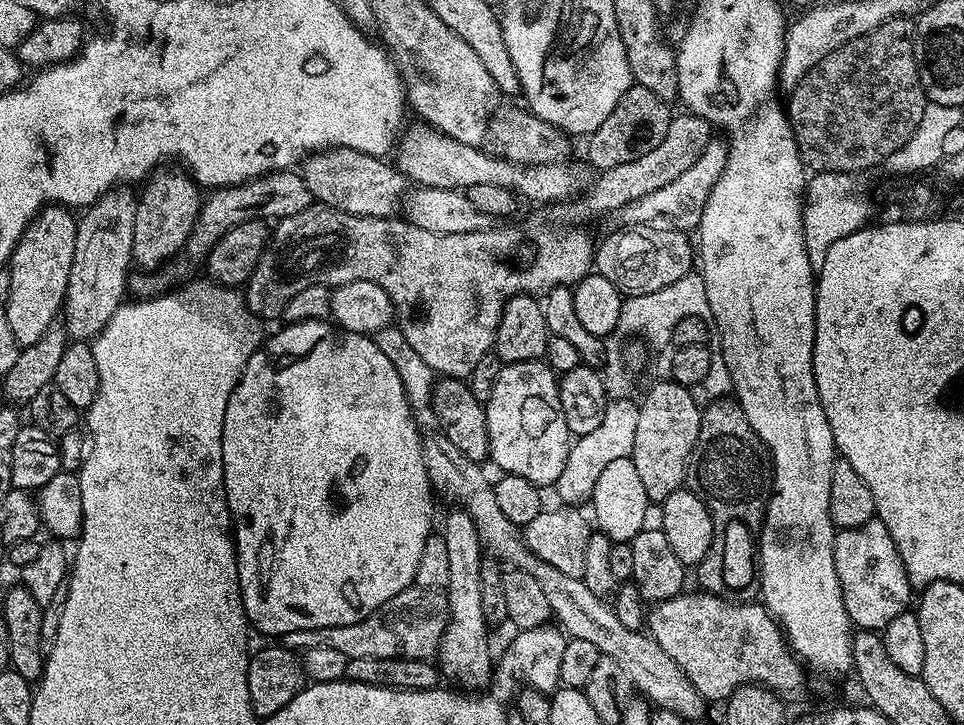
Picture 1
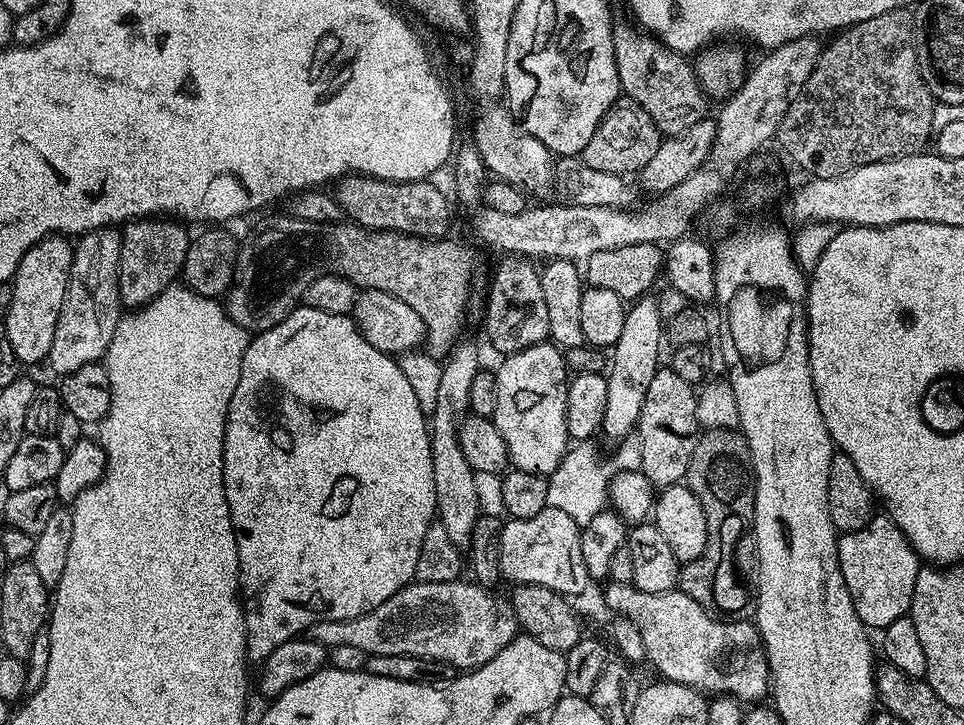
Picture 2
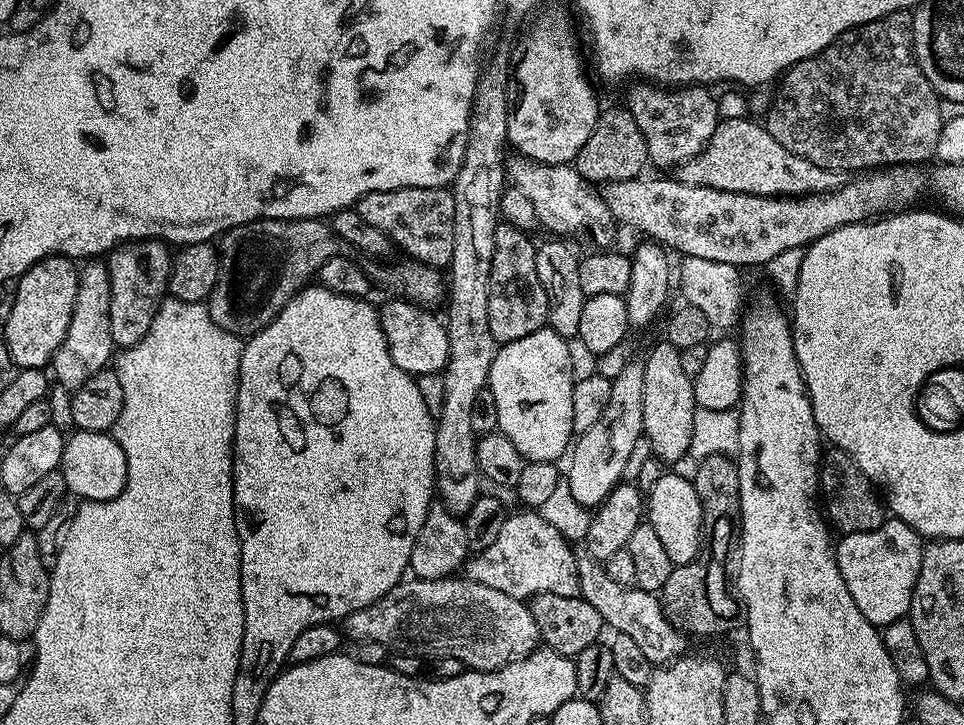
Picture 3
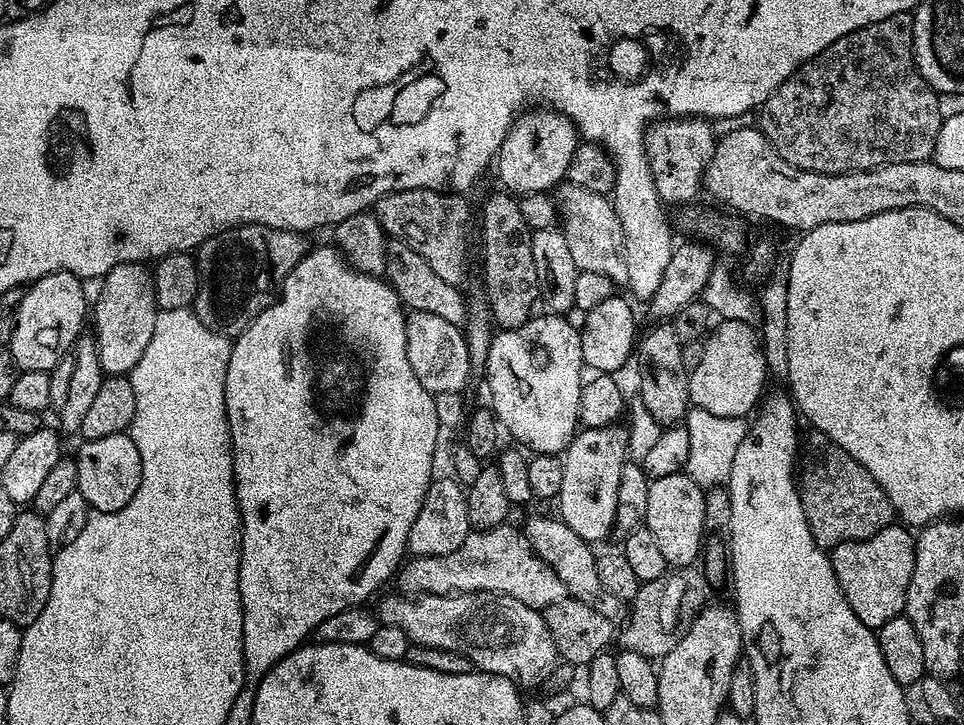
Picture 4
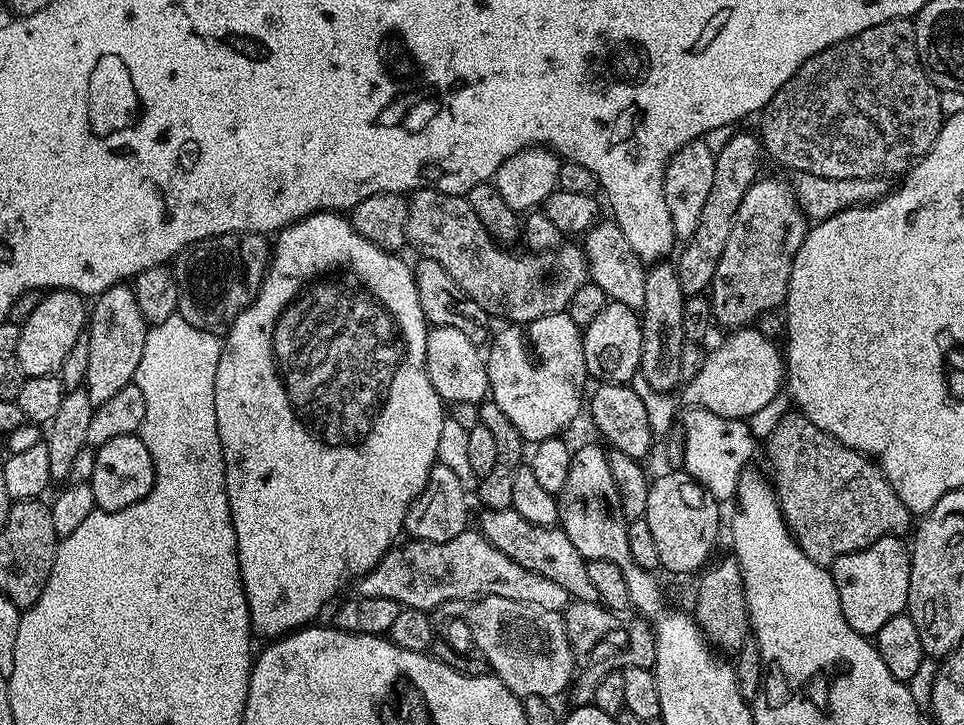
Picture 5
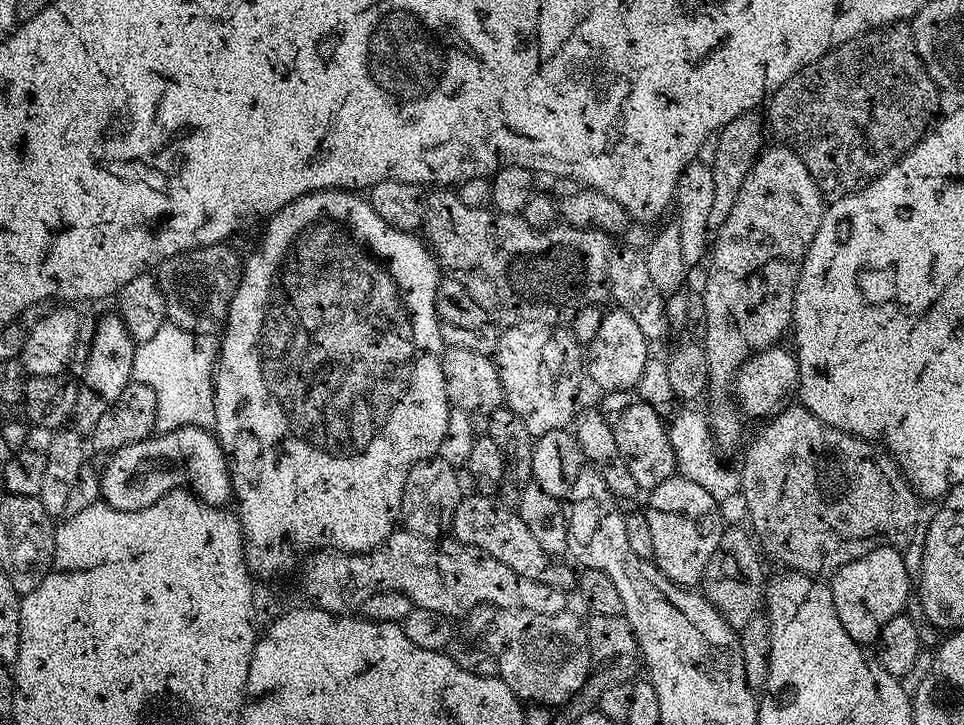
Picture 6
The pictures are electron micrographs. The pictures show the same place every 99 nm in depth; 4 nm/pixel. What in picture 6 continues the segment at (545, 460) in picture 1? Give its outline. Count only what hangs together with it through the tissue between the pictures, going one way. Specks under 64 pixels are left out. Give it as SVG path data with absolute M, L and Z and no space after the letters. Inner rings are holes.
M521 326L519 328L504 328L500 332L500 342L494 353L496 369L502 382L504 391L504 404L522 422L526 422L526 430L530 430L533 438L546 434L550 430L568 428L573 423L578 411L576 395L580 392L580 379L586 376L586 356L571 331L560 326Z

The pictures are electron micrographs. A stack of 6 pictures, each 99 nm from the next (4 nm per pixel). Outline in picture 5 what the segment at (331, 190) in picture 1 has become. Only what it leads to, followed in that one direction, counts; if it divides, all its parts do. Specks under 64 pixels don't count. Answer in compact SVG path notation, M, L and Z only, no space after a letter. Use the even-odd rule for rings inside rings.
M423 186L416 189L415 192L411 193L407 197L408 201L408 221L406 222L406 234L408 235L407 243L409 245L413 244L414 247L417 248L417 253L420 256L425 256L426 258L434 258L434 262L438 262L438 266L442 266L442 270L446 270L450 274L450 278L454 278L454 282L458 282L458 286L462 286L462 290L466 290L466 294L470 294L470 298L474 298L474 302L478 302L478 306L482 306L482 310L487 312L489 317L496 318L496 316L501 316L504 319L504 322L511 322L513 325L516 326L523 326L529 324L531 320L537 320L538 318L542 318L543 316L549 316L550 314L554 314L555 312L563 312L567 309L568 303L570 302L570 298L574 298L574 294L577 293L578 290L582 290L582 286L586 283L589 283L590 277L588 274L588 260L584 256L584 249L581 247L579 243L576 242L565 242L560 245L559 248L550 251L550 252L533 252L531 250L523 250L524 252L512 252L516 250L509 250L507 247L501 246L498 241L489 232L486 230L486 226L482 226L482 222L478 218L478 214L474 214L474 210L470 206L470 202L464 196L451 196L450 194L446 194L445 192L439 192L437 188L425 188Z

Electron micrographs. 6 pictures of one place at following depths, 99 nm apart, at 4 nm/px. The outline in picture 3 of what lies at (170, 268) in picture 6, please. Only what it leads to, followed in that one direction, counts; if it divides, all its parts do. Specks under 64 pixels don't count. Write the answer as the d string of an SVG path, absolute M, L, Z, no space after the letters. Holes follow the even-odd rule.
M323 219L318 220L255 220L240 224L225 232L218 240L220 273L214 290L209 294L206 307L210 318L222 330L247 338L253 332L261 332L283 310L300 289L317 275L320 267L337 255L338 237Z

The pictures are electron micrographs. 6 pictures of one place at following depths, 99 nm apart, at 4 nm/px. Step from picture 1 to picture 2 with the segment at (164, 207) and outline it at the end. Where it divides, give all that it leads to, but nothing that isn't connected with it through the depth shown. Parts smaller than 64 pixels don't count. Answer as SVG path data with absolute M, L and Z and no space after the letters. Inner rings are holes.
M176 218L129 220L123 225L120 232L120 302L125 309L144 307L181 279L190 243L190 235L183 226Z

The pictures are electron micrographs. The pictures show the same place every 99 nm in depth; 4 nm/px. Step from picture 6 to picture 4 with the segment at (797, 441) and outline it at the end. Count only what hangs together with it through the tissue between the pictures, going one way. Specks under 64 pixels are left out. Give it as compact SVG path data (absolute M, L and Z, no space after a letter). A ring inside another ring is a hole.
M815 430L809 431L809 433L809 436L807 433L803 437L802 451L798 456L798 487L806 514L806 522L810 526L810 534L814 534L814 542L818 542L820 548L831 550L842 542L865 540L878 534L878 530L889 527L894 520L892 503L890 498L886 498L882 486L878 486L878 482L874 482L870 470L866 470L857 460L850 458L850 454L846 454L846 450L842 450L842 446L838 446L833 440L826 438L826 434Z

